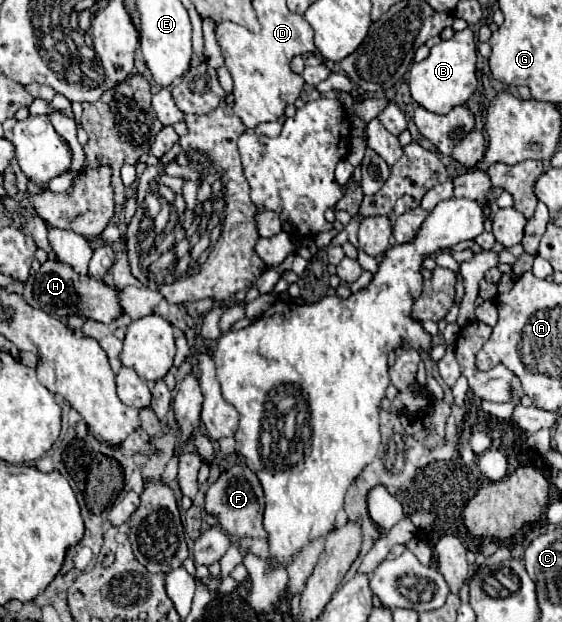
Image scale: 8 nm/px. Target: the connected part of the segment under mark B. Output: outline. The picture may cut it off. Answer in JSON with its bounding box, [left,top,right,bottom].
[409,28,477,114]

